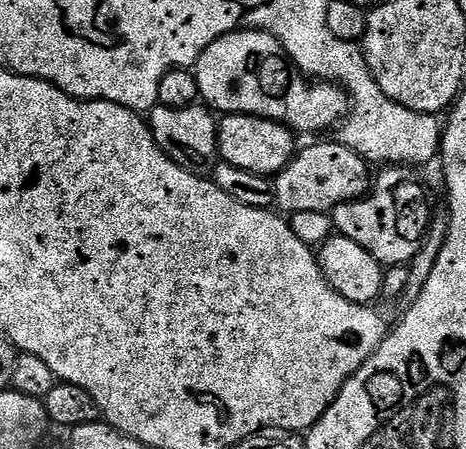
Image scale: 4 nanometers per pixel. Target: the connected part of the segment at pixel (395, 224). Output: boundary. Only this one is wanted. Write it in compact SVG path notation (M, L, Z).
M390 165L379 170L369 192L361 199L342 203L332 212L335 232L368 249L383 268L410 265L417 260L422 242L430 230L432 202L424 188L418 184L417 170Z

